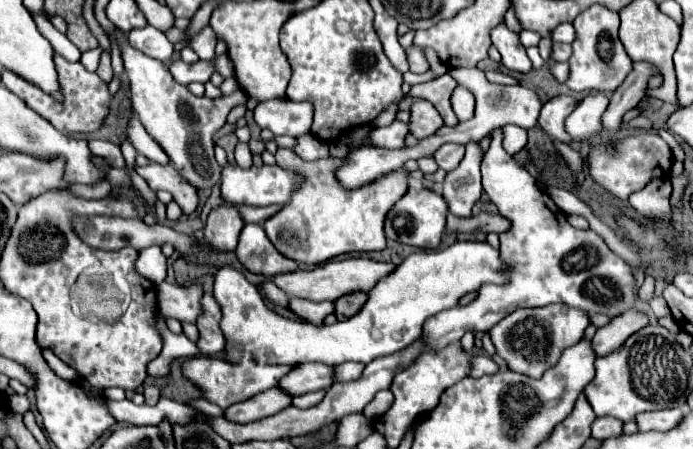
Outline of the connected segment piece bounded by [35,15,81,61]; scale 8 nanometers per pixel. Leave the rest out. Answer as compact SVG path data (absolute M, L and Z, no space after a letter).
M37 15L35 23L37 23L39 31L49 39L49 43L55 47L57 53L61 53L67 61L79 61L81 51L79 51L79 49L77 49L65 35L61 35L61 33L59 33L47 19L43 19L41 15Z

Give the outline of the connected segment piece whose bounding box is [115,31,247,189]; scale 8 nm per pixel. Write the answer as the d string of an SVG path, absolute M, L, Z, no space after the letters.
M117 31L115 39L121 47L125 73L131 83L133 109L139 115L147 133L161 145L161 149L165 149L171 165L189 185L193 185L195 189L211 189L213 185L217 185L221 179L221 167L213 157L213 135L225 125L227 115L235 105L247 103L245 93L237 91L219 99L197 97L189 93L183 85L179 85L161 61L133 49L127 43L125 33Z

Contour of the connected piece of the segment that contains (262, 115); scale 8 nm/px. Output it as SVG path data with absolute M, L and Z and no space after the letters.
M271 99L255 107L255 121L261 129L269 129L275 135L301 137L307 135L313 123L313 105L295 103L289 99Z

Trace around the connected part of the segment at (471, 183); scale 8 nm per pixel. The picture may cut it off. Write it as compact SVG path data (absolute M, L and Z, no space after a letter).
M477 143L467 145L465 159L461 161L459 169L453 173L447 173L443 181L443 197L449 205L449 211L459 217L469 217L473 205L481 197L481 165L483 153L477 147Z

